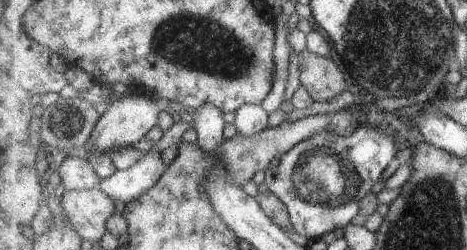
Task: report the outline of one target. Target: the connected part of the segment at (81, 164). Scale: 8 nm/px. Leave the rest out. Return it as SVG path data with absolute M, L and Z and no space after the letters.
M67 156L58 167L61 186L67 190L99 188L101 179L93 166L82 157Z

